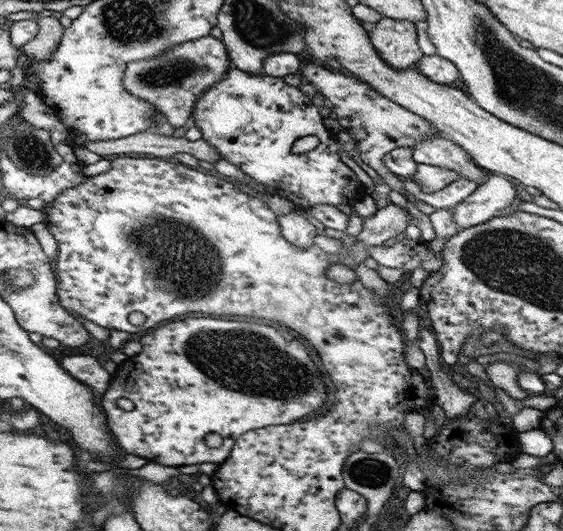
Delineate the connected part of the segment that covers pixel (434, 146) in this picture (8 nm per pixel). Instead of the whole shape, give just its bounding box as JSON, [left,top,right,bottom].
[411,136,489,185]

